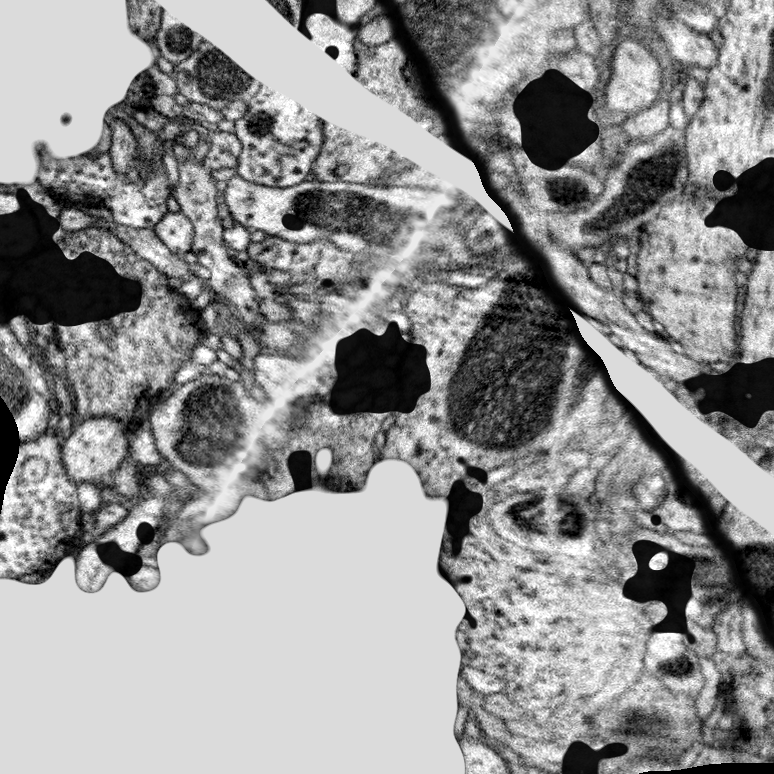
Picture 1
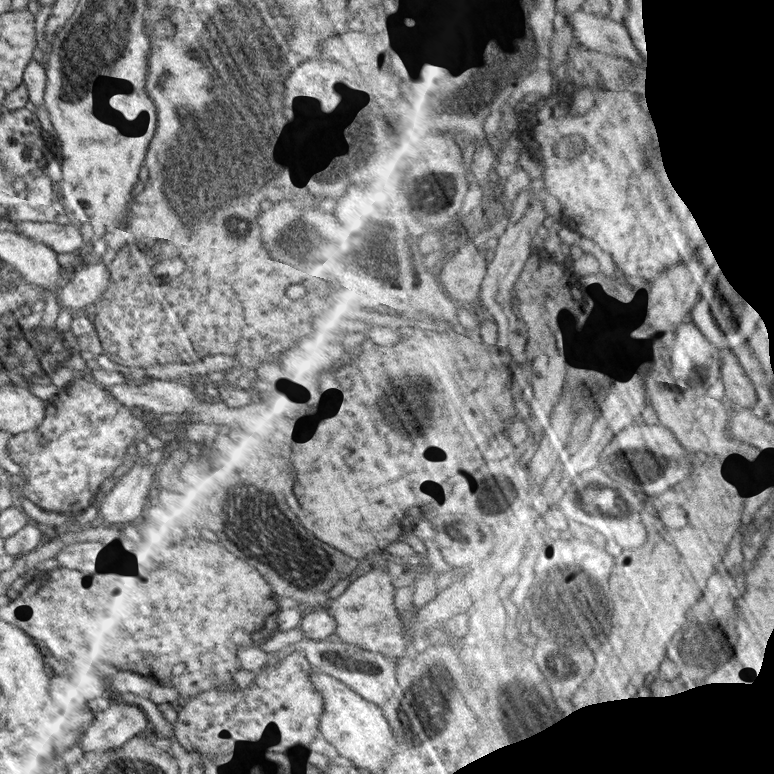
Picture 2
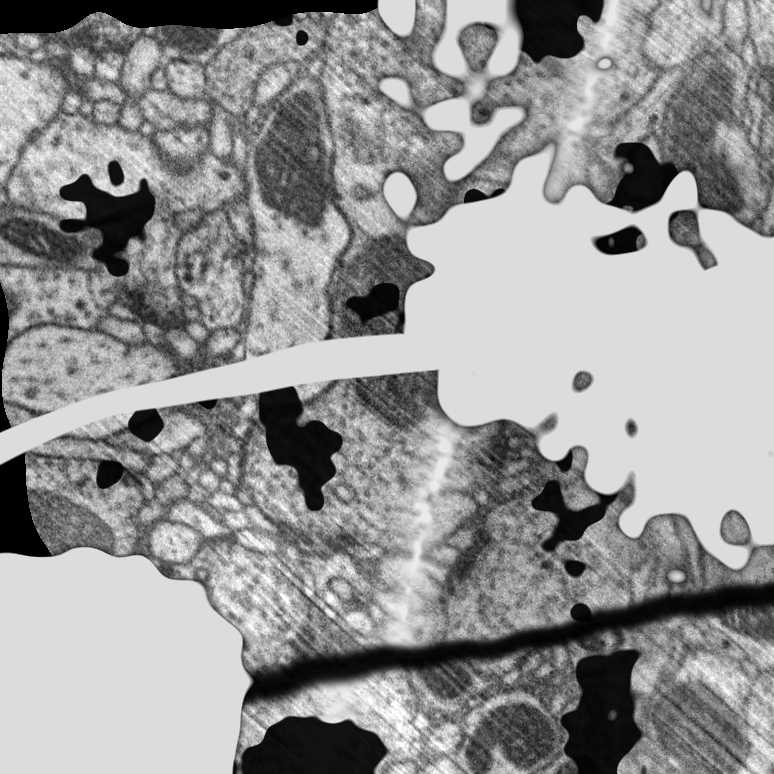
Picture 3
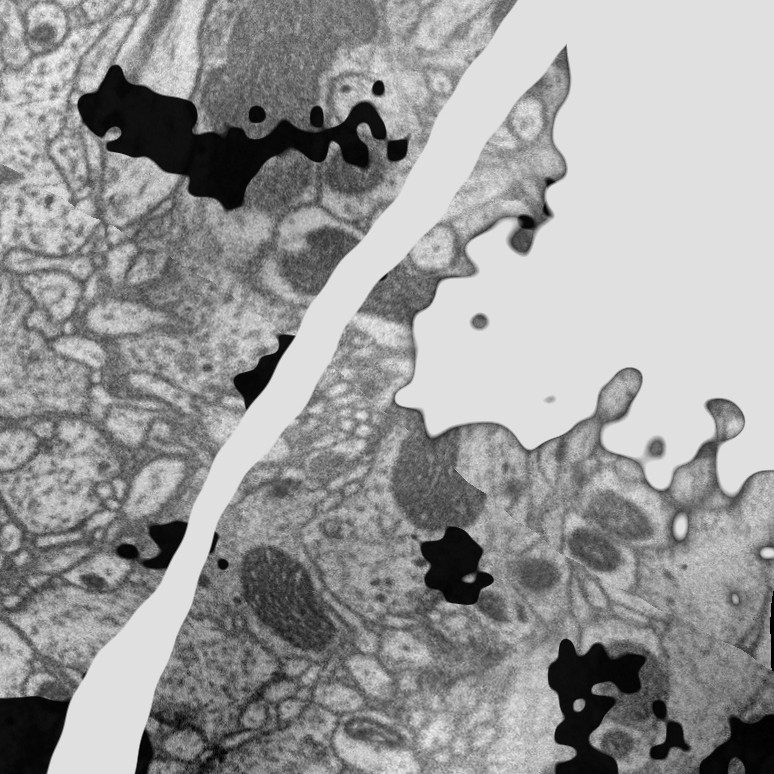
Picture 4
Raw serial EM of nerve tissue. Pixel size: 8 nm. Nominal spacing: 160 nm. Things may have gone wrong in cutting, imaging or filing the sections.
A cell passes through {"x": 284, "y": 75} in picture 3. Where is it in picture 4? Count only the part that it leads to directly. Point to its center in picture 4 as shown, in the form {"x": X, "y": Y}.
{"x": 93, "y": 67}

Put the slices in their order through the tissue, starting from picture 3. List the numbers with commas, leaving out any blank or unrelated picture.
3, 2, 4, 1

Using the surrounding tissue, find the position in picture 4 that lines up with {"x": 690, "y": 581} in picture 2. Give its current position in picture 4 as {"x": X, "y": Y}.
{"x": 744, "y": 670}

